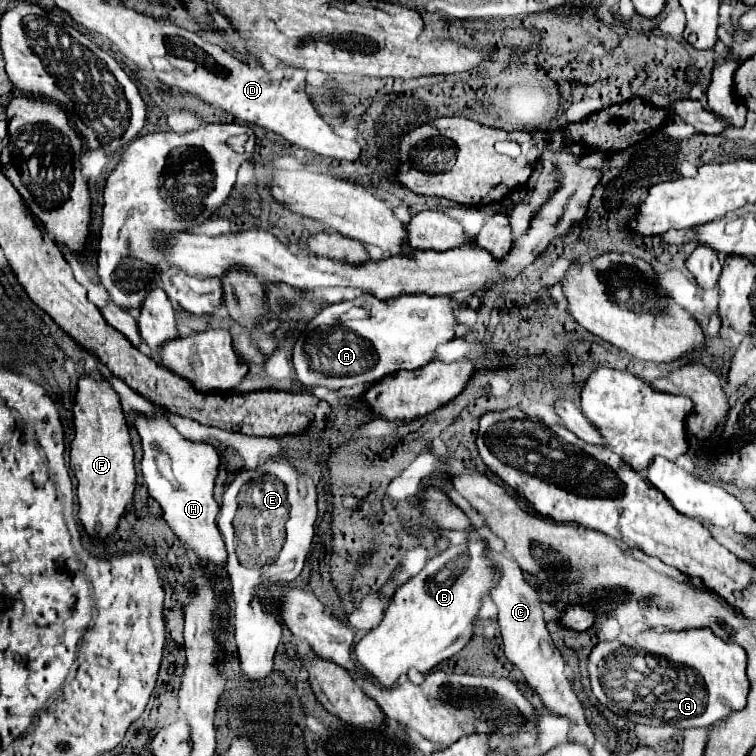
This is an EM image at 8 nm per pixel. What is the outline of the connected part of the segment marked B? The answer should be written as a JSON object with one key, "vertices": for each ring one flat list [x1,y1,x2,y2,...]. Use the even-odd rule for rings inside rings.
{"vertices":[[467,539,463,545,449,547,441,555,429,559,415,577,403,583,385,609,381,623,355,643,353,651,359,667,377,679,379,685,391,687,405,677,409,669,427,673,437,663,459,653,473,635,471,627,481,597,499,577,495,565,485,561,485,549,485,539]]}

